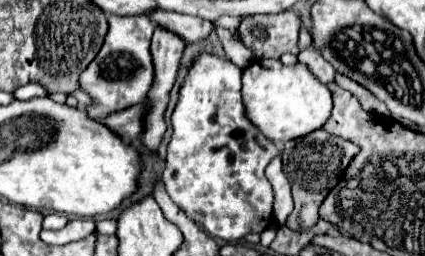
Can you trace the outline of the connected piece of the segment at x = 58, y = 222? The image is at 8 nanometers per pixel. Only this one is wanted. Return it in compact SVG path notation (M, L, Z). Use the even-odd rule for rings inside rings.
M48 213L44 217L44 229L62 229L64 225L68 223L68 217L66 215L60 215L60 213Z

